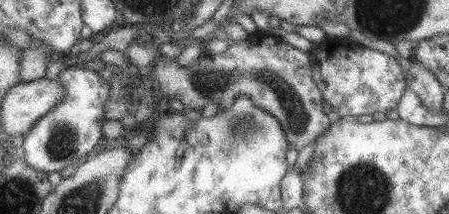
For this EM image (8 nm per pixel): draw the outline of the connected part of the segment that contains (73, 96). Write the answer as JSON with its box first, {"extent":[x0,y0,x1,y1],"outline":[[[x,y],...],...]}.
{"extent":[18,65,110,174],"outline":[[[81,65],[68,67],[58,72],[62,96],[52,112],[42,116],[18,142],[23,148],[25,163],[34,170],[49,174],[60,172],[66,166],[74,166],[76,158],[88,154],[96,142],[103,138],[104,103],[110,98],[110,86],[94,70],[85,70]]]}

